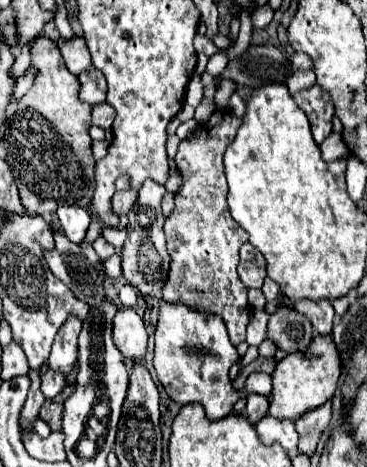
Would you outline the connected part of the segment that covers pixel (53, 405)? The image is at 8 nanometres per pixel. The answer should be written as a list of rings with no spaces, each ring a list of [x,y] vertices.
[[[67,385],[65,391],[61,391],[61,395],[53,397],[53,399],[45,399],[39,417],[51,427],[51,431],[59,431],[61,429],[61,413],[63,413],[63,403],[65,399],[73,393],[73,385]]]

